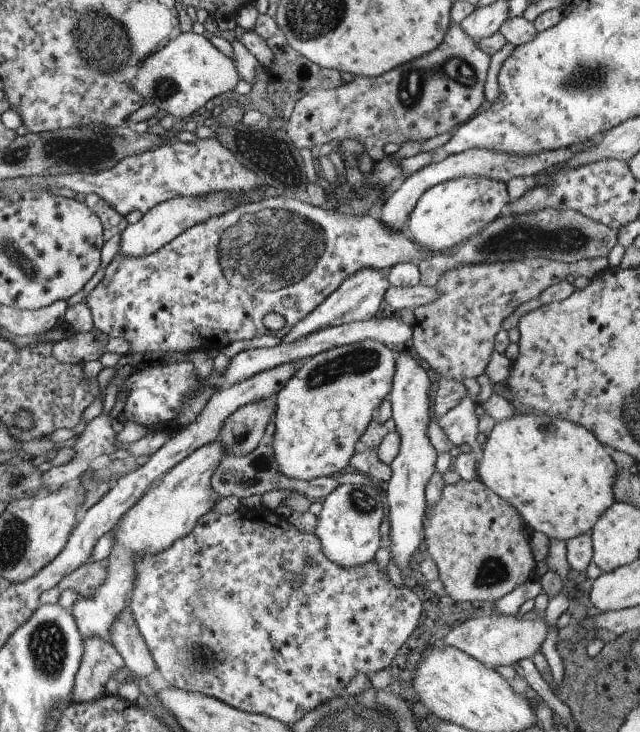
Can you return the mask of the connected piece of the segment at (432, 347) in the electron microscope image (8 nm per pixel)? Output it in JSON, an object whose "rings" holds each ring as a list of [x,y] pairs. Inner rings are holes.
{"rings":[[[533,257],[463,264],[459,268],[443,270],[433,286],[439,292],[437,300],[413,309],[411,348],[429,364],[436,376],[445,380],[477,378],[490,361],[494,337],[501,330],[501,322],[515,312],[515,307],[538,299],[545,288],[565,280],[566,276],[593,279],[607,268],[607,257],[579,259],[574,263]]]}

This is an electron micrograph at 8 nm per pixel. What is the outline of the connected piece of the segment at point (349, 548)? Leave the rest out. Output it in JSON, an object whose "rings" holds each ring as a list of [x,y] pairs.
{"rings":[[[340,484],[320,501],[322,508],[315,520],[313,534],[319,540],[325,558],[341,568],[369,562],[380,546],[379,524],[383,518],[380,489],[369,485]]]}

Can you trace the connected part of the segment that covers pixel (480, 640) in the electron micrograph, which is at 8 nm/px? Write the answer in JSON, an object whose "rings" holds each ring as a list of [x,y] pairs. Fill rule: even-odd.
{"rings":[[[495,612],[490,616],[467,619],[454,629],[445,630],[443,637],[439,640],[439,645],[457,648],[473,656],[483,666],[493,669],[495,666],[515,664],[521,658],[530,658],[539,652],[547,633],[545,614],[541,618],[518,620],[511,615],[505,616]]]}

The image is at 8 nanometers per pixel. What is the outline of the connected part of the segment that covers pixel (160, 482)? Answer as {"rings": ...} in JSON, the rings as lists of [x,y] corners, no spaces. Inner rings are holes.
{"rings":[[[219,440],[197,448],[185,460],[181,460],[151,484],[148,491],[121,516],[117,528],[113,530],[113,544],[107,555],[105,582],[99,584],[89,596],[79,597],[70,610],[75,626],[81,634],[81,640],[85,641],[93,636],[103,642],[110,642],[109,628],[130,600],[133,578],[135,578],[135,570],[133,570],[135,558],[153,556],[169,548],[177,538],[183,538],[185,534],[189,534],[195,522],[203,514],[214,510],[213,506],[220,500],[220,496],[211,490],[210,478],[217,464],[225,458],[227,454],[223,452],[223,446],[219,444]]]}

